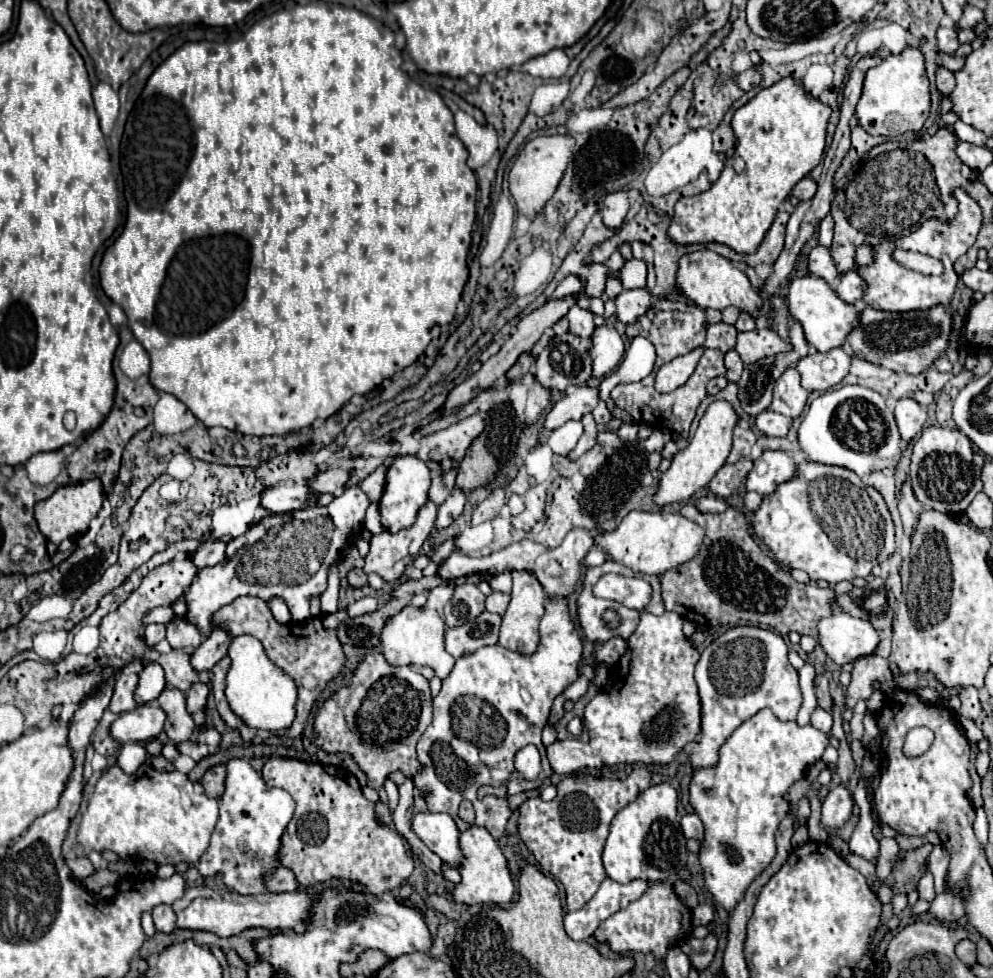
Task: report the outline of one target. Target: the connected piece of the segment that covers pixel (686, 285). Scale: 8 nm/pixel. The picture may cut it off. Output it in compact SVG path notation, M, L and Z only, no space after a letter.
M704 248L704 250L698 250L698 252L684 254L678 260L676 288L682 296L692 300L702 310L708 310L708 308L724 310L730 304L730 306L736 306L742 312L754 314L758 320L764 318L770 326L770 308L768 308L768 304L762 302L762 298L758 296L758 290L750 284L748 276L742 270L734 268L730 260L726 260L724 256L720 256L716 252L710 252L710 250Z

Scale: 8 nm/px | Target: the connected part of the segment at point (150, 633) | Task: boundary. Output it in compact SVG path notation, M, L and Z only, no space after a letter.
M148 624L144 632L144 642L148 646L156 646L160 640L166 638L166 626L164 624Z

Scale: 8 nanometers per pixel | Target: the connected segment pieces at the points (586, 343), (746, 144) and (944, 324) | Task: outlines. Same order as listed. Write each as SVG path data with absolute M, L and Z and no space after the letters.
M570 332L552 336L536 358L536 380L544 388L556 390L582 386L590 378L590 356L586 356L586 348L590 348L590 338L582 340Z
M790 76L770 88L762 88L732 116L732 130L738 140L734 156L744 160L744 170L736 172L730 158L720 178L706 192L680 198L668 236L680 244L720 242L740 254L754 252L794 184L810 174L822 160L830 112L828 104L808 94L804 86Z
M866 306L860 312L858 324L850 330L846 340L852 346L856 358L884 366L892 372L920 374L928 370L934 364L934 360L948 348L950 330L952 314L942 306L918 312L884 312Z

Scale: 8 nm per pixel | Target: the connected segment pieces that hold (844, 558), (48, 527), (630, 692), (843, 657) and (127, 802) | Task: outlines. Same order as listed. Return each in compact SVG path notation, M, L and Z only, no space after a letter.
M812 460L796 464L794 478L782 482L772 494L764 496L752 516L756 536L770 548L780 564L804 570L810 580L838 584L842 580L866 578L876 564L894 552L894 524L884 498L870 486L860 486L860 478L842 466L826 466Z
M96 478L88 480L88 482L80 482L80 484L66 484L66 486L60 486L50 498L36 502L36 506L34 506L34 518L38 522L40 532L50 542L60 544L62 540L72 538L76 534L84 534L88 530L90 520L102 508L102 498L104 498L102 482L96 480Z
M644 612L644 614L640 616L640 624L638 624L636 632L630 636L628 648L626 648L626 652L622 654L622 658L620 658L620 662L618 662L618 672L616 672L616 676L614 676L614 680L612 680L612 686L610 686L608 690L604 690L604 692L598 692L598 694L590 700L590 702L592 702L592 728L590 728L590 732L588 732L588 734L590 734L590 740L588 740L588 742L580 742L580 740L576 740L576 738L568 738L568 740L556 740L554 744L546 746L548 762L550 762L550 766L552 766L552 770L554 770L556 774L572 774L572 772L582 770L582 768L588 768L588 766L592 766L592 768L610 766L610 768L614 768L614 770L620 770L620 768L624 768L626 764L636 764L636 762L642 762L642 764L668 764L668 762L672 762L672 760L676 758L676 754L678 754L688 742L696 740L696 736L700 734L700 698L698 698L698 688L696 688L696 684L694 684L694 666L696 666L700 654L698 654L698 650L690 644L690 640L682 634L682 624L684 624L684 620L682 620L682 616L678 616L676 612L664 612L662 616L654 616L654 614Z
M834 612L818 620L818 646L838 666L854 662L860 656L874 654L878 632L868 620L854 618L846 612Z
M112 764L106 772L102 772L96 782L94 794L88 802L86 814L82 814L78 828L78 844L84 848L84 856L88 852L104 852L112 850L122 858L130 860L152 860L156 864L198 864L200 856L206 852L210 844L212 830L218 822L218 800L208 798L200 784L188 780L186 774L174 772L158 772L150 764L142 764L134 774L124 774L118 764Z

